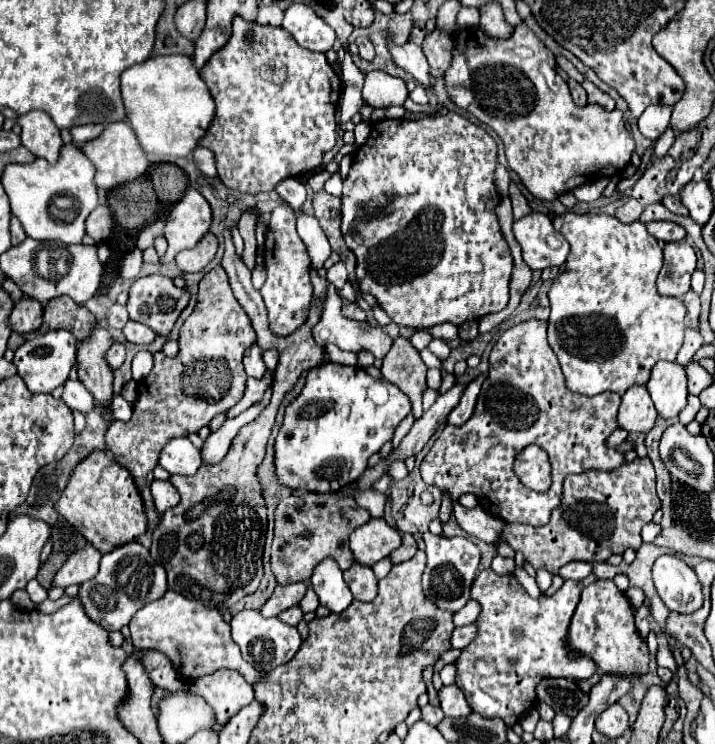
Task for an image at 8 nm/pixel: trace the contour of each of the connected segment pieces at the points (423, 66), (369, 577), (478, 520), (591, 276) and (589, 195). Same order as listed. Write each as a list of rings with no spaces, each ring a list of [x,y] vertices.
[[[406,42],[404,46],[394,46],[394,44],[388,44],[388,46],[390,46],[392,60],[400,68],[410,72],[424,88],[432,86],[432,76],[430,76],[430,70],[428,70],[428,60],[424,58],[424,52],[422,52],[422,48],[418,44]]]
[[[356,562],[352,568],[348,568],[344,572],[344,580],[354,594],[354,600],[372,602],[378,594],[378,580],[376,580],[372,568],[368,568],[368,566],[362,566]]]
[[[454,502],[454,516],[464,532],[468,532],[470,536],[476,536],[488,544],[492,544],[500,536],[500,530],[504,528],[504,522],[500,522],[500,518],[488,514],[482,506],[464,508],[458,502]]]
[[[566,212],[554,218],[554,228],[568,240],[570,254],[548,292],[548,344],[560,360],[566,386],[572,392],[596,396],[610,390],[622,396],[630,386],[646,384],[658,360],[676,360],[686,328],[684,302],[658,294],[656,278],[662,270],[662,248],[658,240],[646,232],[642,222],[622,224],[616,216],[608,214]]]
[[[602,178],[602,180],[596,180],[596,182],[590,182],[590,184],[584,184],[584,186],[578,186],[572,190],[572,194],[580,200],[580,202],[596,202],[600,196],[602,196],[602,190],[608,186],[610,178]]]

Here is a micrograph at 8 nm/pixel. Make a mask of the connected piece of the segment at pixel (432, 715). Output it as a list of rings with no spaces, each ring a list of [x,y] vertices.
[[[426,704],[426,706],[420,708],[420,710],[422,710],[422,720],[426,720],[426,722],[432,724],[432,726],[436,726],[436,724],[444,718],[444,712],[442,712],[440,708],[430,706],[430,704]]]

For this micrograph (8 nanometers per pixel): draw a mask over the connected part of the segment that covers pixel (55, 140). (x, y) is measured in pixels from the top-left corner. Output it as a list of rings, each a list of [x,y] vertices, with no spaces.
[[[34,110],[34,112],[20,116],[18,120],[20,120],[18,124],[22,126],[22,134],[20,134],[22,144],[34,156],[44,158],[48,162],[58,162],[64,142],[60,138],[60,130],[52,122],[52,118],[42,110]]]

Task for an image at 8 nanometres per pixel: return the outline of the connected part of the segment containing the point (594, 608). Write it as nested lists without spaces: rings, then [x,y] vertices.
[[[596,580],[582,590],[582,598],[570,622],[568,644],[576,654],[590,656],[602,672],[630,674],[634,680],[648,672],[648,648],[634,626],[634,610],[612,580]]]

